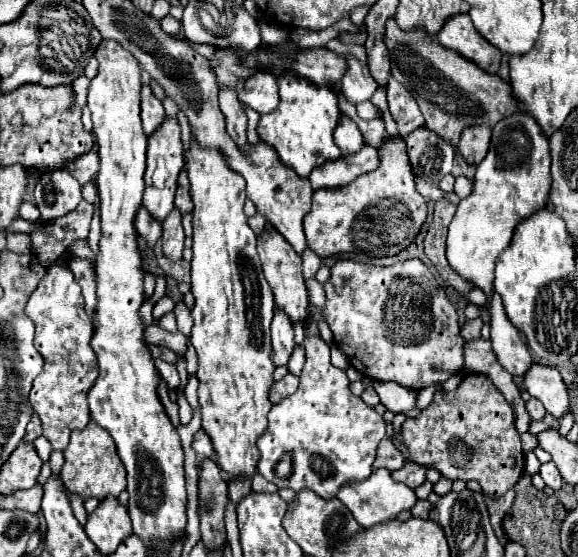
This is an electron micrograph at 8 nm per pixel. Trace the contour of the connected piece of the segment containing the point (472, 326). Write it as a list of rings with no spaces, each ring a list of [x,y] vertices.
[[[479,317],[471,319],[471,321],[465,321],[463,327],[461,327],[461,337],[465,341],[475,341],[475,339],[481,337],[481,327],[483,327],[483,323],[481,323]]]

